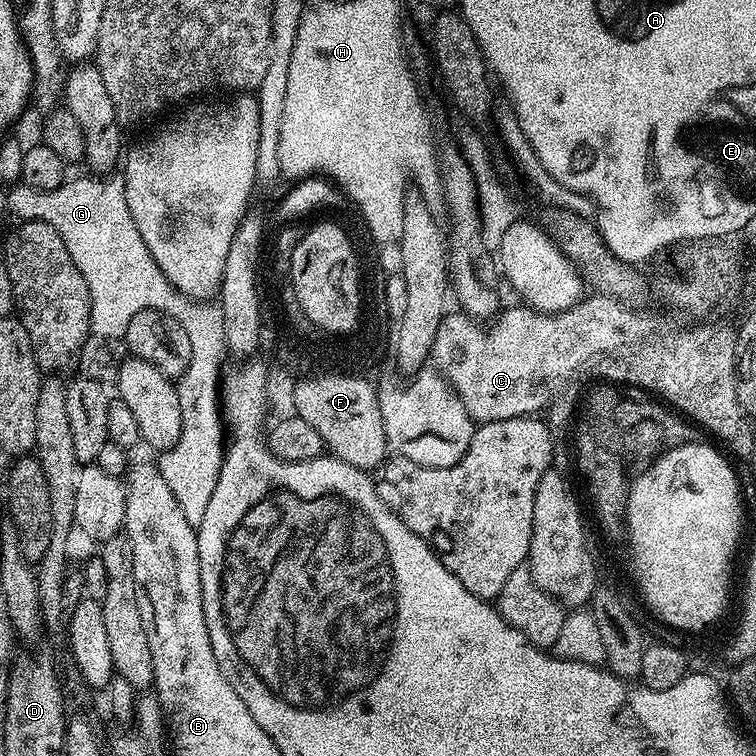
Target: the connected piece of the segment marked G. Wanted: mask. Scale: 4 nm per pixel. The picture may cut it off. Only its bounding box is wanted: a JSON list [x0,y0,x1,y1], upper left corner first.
[7,174,226,526]

